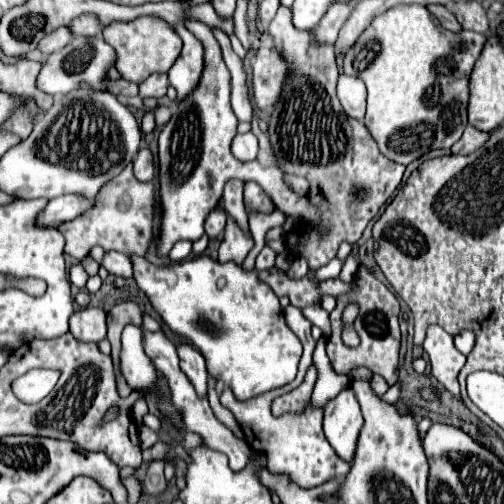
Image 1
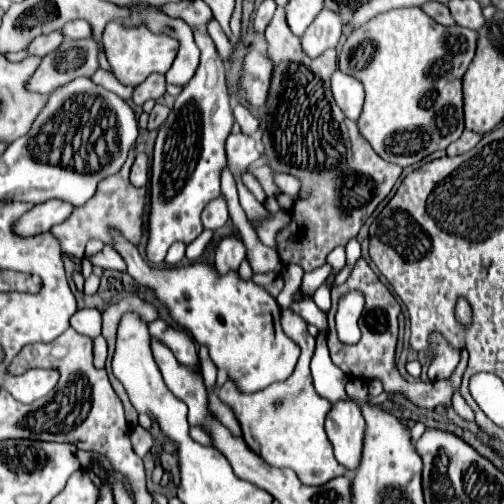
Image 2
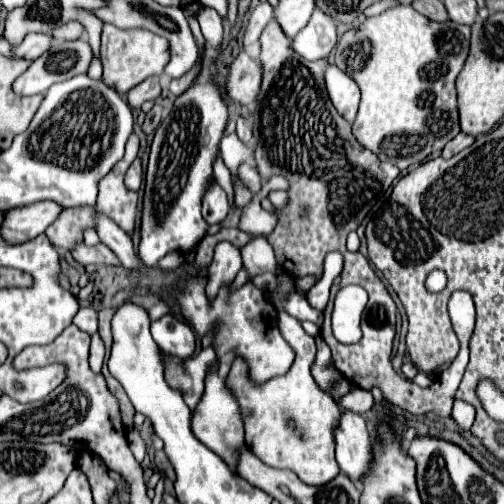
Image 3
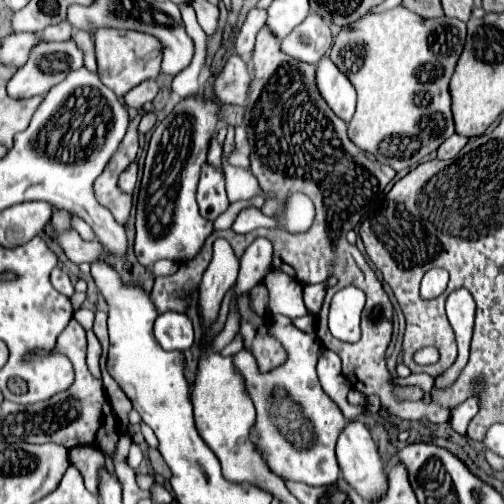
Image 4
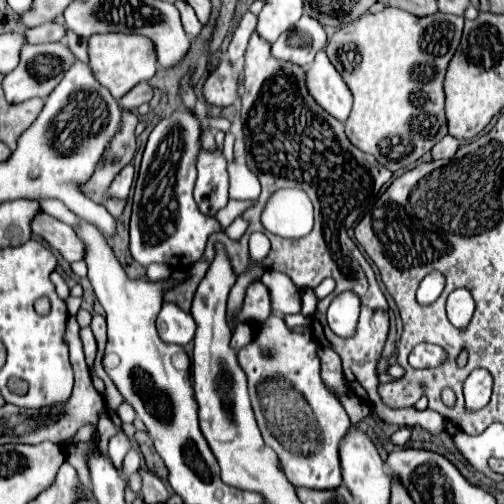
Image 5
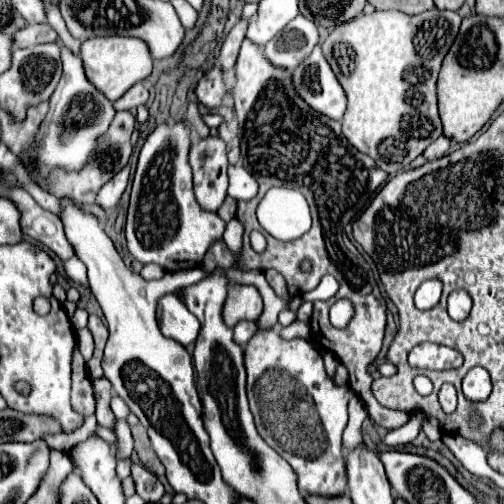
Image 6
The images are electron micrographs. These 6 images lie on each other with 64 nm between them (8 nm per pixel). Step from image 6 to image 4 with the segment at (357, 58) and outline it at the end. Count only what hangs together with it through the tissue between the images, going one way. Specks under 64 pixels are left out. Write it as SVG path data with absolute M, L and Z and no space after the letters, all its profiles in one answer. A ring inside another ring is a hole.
M396 6L380 14L366 14L356 24L342 28L334 38L330 60L348 76L358 94L356 112L348 122L350 140L398 172L418 164L446 138L450 138L454 134L454 122L448 82L464 48L464 40L466 24L462 20L448 16L426 20L404 6Z

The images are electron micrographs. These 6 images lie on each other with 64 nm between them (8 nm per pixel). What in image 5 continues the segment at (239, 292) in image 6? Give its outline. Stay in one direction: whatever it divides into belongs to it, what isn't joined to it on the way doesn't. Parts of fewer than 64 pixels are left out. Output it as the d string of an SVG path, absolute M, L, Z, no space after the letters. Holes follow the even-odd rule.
M252 282L246 288L246 296L244 296L244 302L242 302L242 312L238 312L234 316L234 324L238 324L238 322L260 324L270 314L272 314L272 306L270 306L268 288L264 288L262 282Z

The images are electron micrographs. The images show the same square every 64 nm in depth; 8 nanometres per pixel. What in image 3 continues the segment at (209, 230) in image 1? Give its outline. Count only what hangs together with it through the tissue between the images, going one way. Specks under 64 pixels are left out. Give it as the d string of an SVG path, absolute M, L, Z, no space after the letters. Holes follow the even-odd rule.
M216 180L210 182L210 186L204 192L204 200L202 200L202 216L208 224L218 224L224 222L224 218L228 216L230 204L228 204L228 196L226 192L218 186Z

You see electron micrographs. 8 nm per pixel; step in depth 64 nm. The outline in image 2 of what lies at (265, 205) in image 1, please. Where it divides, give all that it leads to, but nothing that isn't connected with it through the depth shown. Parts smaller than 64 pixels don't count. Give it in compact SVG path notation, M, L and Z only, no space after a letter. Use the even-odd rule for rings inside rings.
M246 172L244 176L242 176L242 180L244 180L244 184L246 184L246 188L248 188L248 190L250 190L250 192L252 192L254 196L256 196L256 200L264 204L264 200L266 200L266 196L264 196L264 190L260 188L260 182L258 182L258 180L256 180L256 178L252 176L252 174L248 174L248 172Z

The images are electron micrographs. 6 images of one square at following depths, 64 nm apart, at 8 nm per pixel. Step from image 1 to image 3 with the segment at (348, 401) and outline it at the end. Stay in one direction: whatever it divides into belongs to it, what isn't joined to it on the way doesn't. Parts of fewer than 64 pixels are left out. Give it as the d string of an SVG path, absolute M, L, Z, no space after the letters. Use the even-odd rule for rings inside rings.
M342 412L340 426L336 430L336 460L340 470L354 480L354 484L360 484L372 466L372 438L366 430L366 420L356 412Z

